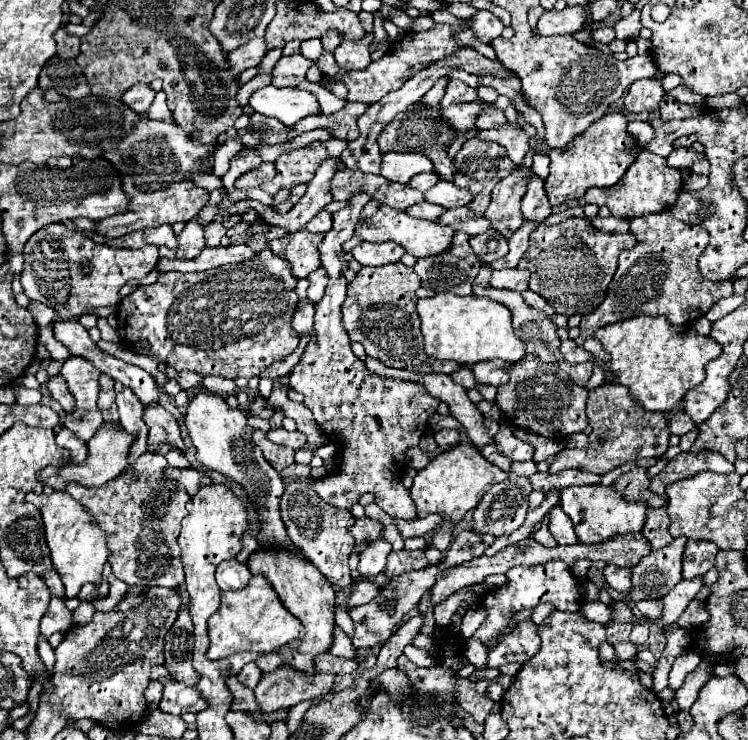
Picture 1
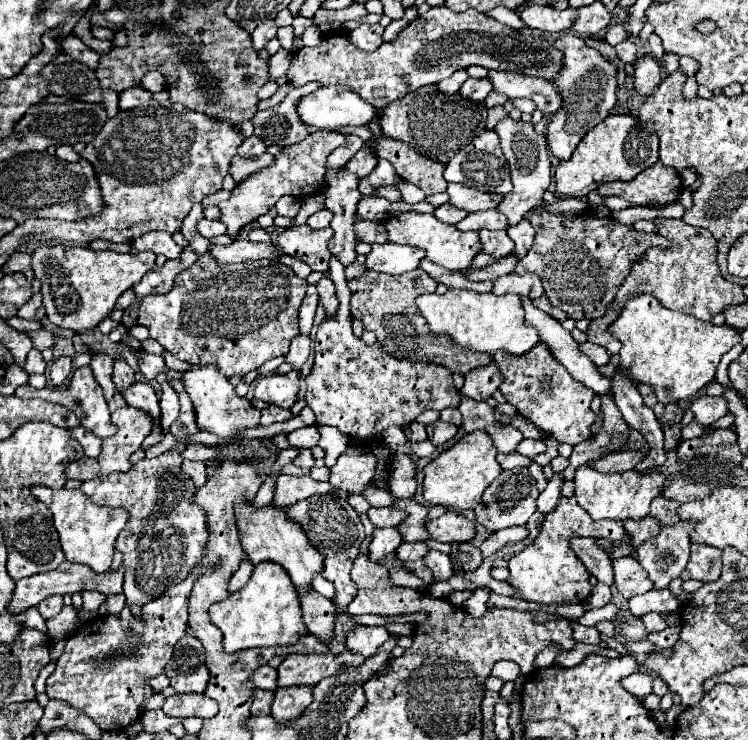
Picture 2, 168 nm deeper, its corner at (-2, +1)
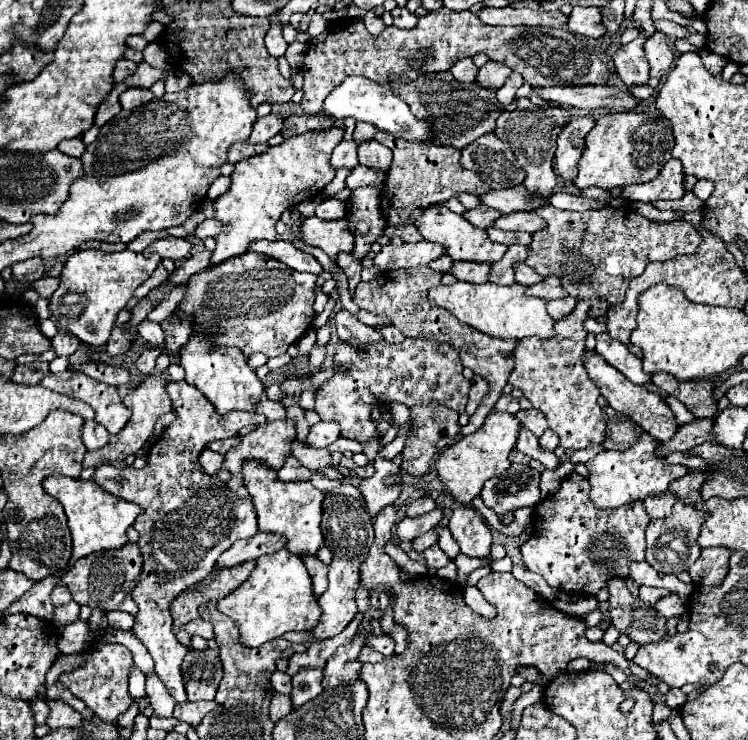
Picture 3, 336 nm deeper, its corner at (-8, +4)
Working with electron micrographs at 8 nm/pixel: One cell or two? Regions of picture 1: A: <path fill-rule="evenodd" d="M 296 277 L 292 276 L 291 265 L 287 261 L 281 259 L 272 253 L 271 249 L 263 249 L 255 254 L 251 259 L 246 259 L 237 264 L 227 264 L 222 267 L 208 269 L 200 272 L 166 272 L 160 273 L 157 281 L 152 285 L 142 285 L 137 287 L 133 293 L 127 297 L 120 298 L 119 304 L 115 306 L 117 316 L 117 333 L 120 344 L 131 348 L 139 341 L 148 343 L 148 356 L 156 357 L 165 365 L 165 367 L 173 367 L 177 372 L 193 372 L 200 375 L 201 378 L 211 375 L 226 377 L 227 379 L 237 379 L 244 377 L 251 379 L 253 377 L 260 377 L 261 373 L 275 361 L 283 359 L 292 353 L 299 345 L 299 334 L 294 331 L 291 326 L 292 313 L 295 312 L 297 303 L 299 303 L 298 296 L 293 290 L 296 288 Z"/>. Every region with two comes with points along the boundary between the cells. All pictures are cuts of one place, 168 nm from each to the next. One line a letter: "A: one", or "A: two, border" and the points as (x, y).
A: one

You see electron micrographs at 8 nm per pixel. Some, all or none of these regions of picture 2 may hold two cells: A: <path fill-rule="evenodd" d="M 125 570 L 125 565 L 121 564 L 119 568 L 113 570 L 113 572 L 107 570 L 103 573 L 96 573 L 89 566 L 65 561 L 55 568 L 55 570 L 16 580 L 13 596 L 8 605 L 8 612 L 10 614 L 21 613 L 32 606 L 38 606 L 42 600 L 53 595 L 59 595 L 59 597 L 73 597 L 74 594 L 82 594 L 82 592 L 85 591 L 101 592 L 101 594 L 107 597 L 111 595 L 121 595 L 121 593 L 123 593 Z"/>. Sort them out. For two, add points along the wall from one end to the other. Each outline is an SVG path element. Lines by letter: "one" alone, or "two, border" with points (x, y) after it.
A: one

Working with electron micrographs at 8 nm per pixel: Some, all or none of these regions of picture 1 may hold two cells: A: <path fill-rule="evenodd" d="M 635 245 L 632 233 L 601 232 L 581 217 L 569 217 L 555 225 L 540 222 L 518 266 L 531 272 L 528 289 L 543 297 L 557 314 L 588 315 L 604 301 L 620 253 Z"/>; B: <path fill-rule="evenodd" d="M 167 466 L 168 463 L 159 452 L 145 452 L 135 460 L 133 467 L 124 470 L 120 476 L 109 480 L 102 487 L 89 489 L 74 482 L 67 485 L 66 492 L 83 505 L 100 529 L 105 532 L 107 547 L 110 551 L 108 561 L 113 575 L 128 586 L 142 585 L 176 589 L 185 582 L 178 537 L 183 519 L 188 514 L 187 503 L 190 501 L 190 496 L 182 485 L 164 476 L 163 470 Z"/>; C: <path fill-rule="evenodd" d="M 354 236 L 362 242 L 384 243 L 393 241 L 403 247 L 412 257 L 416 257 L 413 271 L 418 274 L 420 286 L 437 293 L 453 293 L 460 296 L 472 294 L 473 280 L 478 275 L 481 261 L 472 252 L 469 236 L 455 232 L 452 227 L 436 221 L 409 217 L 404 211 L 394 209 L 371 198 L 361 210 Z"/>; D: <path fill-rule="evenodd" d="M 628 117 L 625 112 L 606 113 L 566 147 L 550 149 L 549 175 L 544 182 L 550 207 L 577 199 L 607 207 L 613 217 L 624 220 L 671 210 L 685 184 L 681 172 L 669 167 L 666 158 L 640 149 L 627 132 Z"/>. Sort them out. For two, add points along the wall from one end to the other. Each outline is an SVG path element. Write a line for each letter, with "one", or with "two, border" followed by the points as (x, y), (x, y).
A: one
B: one
C: two, border (455, 232), (445, 250), (416, 258)
D: two, border (641, 150), (612, 185), (591, 187), (584, 193), (581, 198), (582, 200)

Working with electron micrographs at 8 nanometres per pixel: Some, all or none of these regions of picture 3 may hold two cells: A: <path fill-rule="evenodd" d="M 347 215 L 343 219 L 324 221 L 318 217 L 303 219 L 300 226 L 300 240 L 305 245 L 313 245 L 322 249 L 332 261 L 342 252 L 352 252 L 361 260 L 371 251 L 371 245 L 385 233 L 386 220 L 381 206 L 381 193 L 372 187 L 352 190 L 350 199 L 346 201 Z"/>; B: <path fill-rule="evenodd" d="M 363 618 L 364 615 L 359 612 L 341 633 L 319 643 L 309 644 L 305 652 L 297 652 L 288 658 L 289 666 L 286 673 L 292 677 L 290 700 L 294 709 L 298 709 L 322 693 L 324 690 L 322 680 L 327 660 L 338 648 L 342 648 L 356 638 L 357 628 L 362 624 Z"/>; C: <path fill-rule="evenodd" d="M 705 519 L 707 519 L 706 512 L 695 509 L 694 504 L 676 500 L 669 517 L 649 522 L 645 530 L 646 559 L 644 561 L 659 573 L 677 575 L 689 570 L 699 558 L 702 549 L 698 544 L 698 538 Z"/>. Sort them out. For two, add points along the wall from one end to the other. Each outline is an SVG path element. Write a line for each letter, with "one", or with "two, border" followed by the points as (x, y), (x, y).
A: two, border (343, 218), (346, 220), (347, 228), (353, 237), (352, 252)
B: two, border (323, 670), (321, 668), (301, 668), (292, 677)
C: one

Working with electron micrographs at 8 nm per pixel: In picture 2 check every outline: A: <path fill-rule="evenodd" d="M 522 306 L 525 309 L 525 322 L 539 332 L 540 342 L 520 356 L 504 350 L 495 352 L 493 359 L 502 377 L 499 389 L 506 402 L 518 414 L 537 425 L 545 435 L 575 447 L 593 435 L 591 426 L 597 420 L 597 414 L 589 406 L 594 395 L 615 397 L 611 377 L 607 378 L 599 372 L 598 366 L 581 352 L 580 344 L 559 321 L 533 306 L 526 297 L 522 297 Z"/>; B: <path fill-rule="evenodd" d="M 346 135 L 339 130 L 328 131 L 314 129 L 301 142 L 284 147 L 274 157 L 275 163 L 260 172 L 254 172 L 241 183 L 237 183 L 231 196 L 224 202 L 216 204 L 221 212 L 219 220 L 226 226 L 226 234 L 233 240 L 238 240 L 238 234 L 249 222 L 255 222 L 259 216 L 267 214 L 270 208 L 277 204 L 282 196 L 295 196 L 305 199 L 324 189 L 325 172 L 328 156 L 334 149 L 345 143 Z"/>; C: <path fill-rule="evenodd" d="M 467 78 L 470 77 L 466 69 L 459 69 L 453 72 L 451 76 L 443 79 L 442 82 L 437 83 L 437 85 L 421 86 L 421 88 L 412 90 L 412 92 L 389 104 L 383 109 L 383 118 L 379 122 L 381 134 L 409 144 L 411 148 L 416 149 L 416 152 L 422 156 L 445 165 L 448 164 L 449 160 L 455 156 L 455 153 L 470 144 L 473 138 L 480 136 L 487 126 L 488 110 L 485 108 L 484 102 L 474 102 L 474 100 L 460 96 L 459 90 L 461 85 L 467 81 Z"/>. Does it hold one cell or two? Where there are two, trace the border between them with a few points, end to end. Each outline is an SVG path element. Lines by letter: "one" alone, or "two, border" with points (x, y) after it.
A: two, border (540, 342), (542, 341), (548, 347), (552, 355), (574, 379), (588, 387), (594, 394)
B: one
C: two, border (437, 85), (445, 93), (458, 92)

